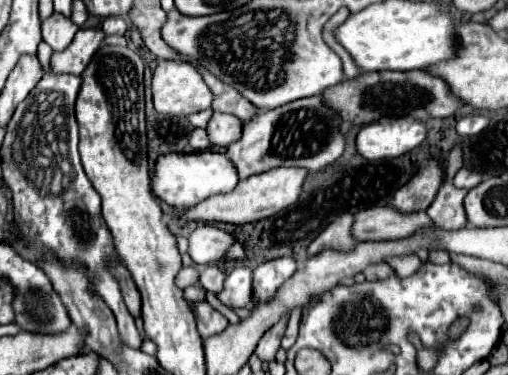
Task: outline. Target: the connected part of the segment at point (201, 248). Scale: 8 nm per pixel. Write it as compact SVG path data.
M215 225L199 227L189 237L189 255L199 265L209 265L225 259L229 247L235 243L235 237L227 231L221 231Z

